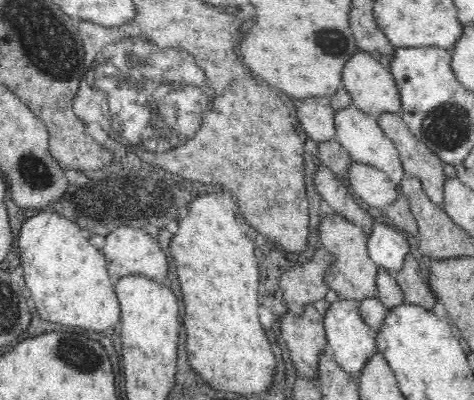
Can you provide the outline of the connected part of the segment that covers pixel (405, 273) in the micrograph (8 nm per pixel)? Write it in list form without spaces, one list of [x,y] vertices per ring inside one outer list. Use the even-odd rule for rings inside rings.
[[[411,254],[405,256],[403,267],[396,273],[396,280],[403,291],[404,302],[417,302],[418,306],[433,310],[435,306],[435,296],[429,286],[421,280],[419,264]]]

